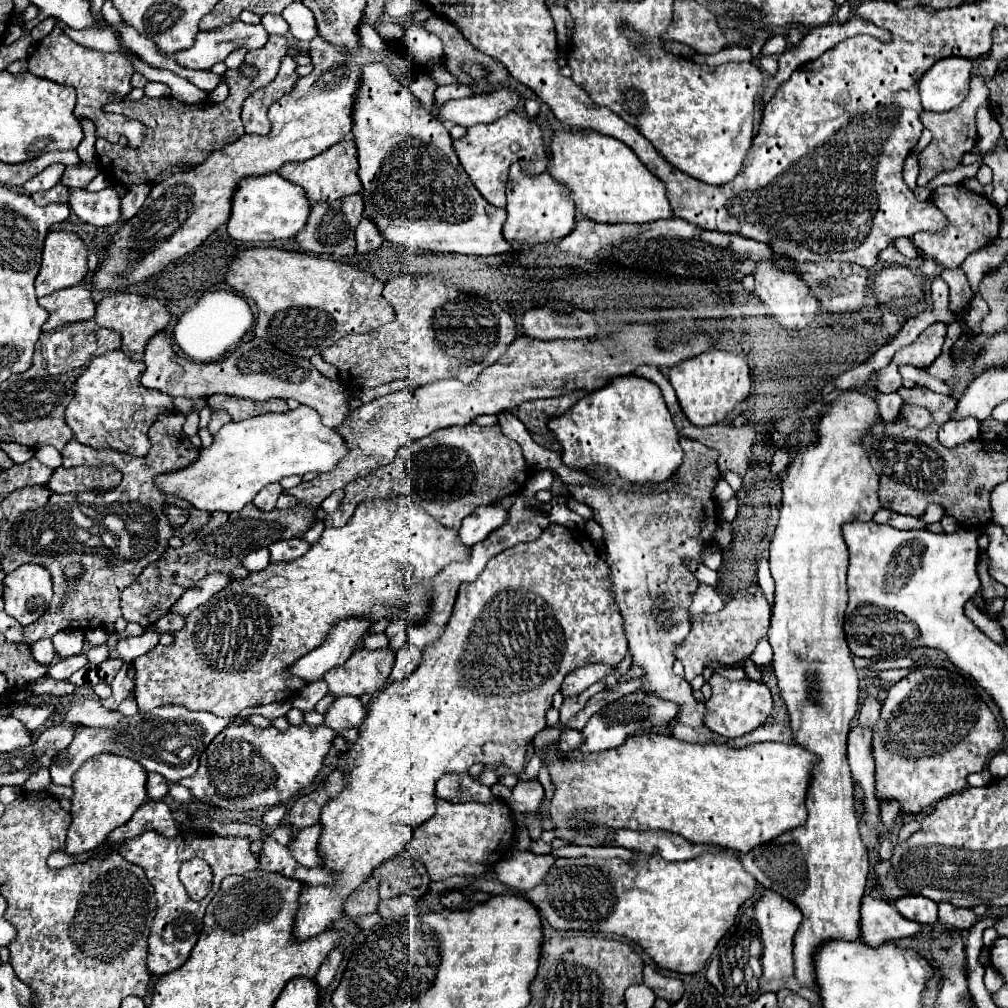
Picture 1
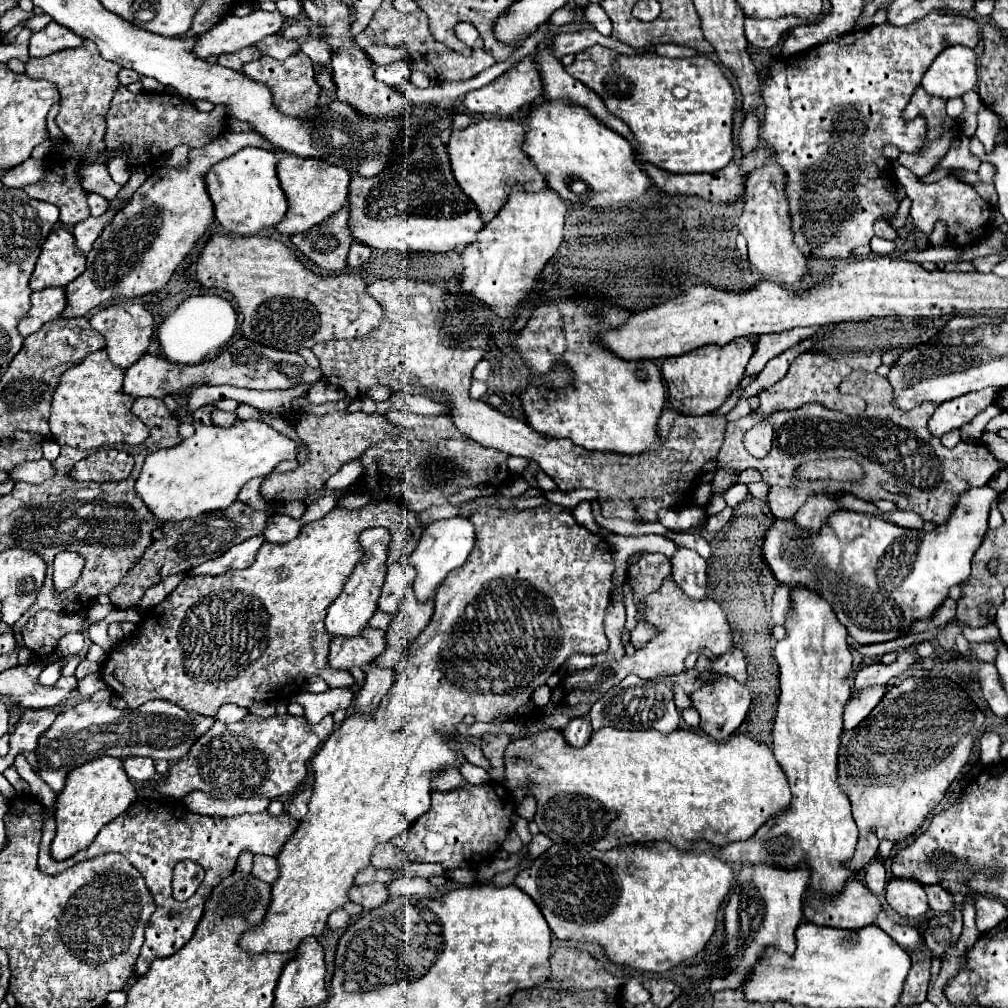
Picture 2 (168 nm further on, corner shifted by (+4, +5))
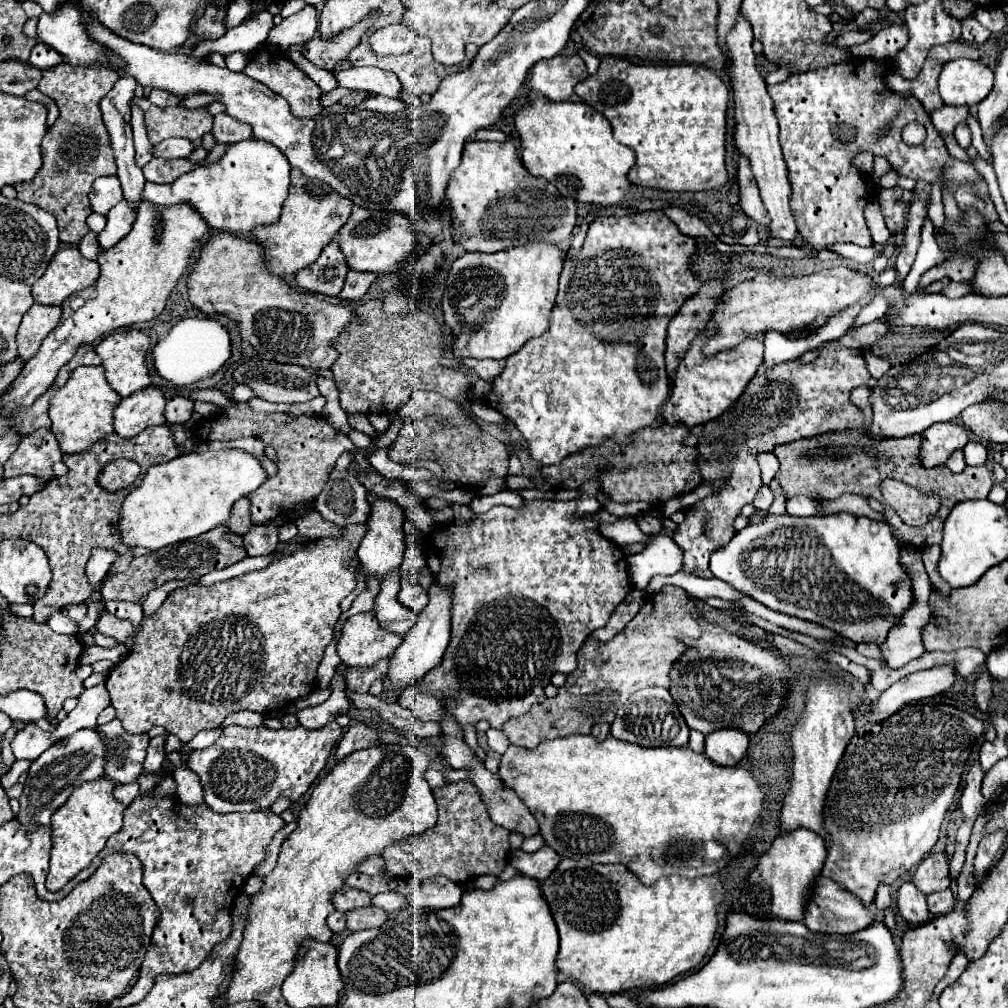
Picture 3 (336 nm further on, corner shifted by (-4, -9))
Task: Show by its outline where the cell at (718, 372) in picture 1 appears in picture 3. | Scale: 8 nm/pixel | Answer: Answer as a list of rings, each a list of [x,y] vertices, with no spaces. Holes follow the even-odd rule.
[[[704,335],[696,337],[688,349],[688,355],[680,361],[674,379],[672,393],[662,407],[662,417],[666,423],[682,423],[686,427],[696,427],[718,419],[720,413],[728,411],[728,407],[744,393],[744,387],[752,381],[754,371],[762,363],[764,345],[758,339],[746,339],[730,351],[722,351],[714,357],[700,355],[700,347],[704,343]]]

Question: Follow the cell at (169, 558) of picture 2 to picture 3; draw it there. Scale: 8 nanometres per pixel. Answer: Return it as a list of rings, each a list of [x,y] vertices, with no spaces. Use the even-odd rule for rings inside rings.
[[[226,525],[214,527],[208,531],[208,535],[200,535],[200,539],[190,539],[188,543],[176,543],[176,547],[162,547],[160,551],[152,551],[148,555],[136,557],[128,571],[112,575],[104,581],[102,587],[102,599],[104,601],[130,601],[142,605],[148,597],[148,593],[168,581],[184,581],[184,579],[196,579],[212,569],[224,569],[230,567],[246,557],[244,549],[244,537],[236,535],[234,531],[228,531]]]

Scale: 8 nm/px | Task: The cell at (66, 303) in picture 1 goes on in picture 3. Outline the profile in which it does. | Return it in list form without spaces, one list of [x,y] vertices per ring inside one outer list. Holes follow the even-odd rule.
[[[34,303],[30,311],[24,315],[20,329],[18,329],[18,353],[24,361],[32,359],[38,349],[42,339],[60,323],[62,317],[62,307],[48,307],[48,305],[38,305]]]

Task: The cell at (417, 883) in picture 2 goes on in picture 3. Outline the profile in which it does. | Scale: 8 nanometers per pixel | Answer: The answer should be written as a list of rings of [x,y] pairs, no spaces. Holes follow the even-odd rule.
[[[392,891],[392,893],[382,893],[382,895],[376,895],[376,897],[372,897],[372,901],[374,901],[374,905],[378,905],[380,909],[384,909],[386,913],[400,911],[400,909],[402,909],[402,907],[408,903],[406,895],[400,895],[400,893],[396,893],[396,891]]]

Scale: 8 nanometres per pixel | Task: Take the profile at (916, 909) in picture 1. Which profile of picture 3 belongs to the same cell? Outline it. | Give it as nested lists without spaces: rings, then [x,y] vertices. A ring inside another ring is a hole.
[[[904,883],[898,889],[898,911],[908,923],[918,923],[920,925],[920,923],[930,921],[930,911],[928,911],[926,897],[912,883]]]

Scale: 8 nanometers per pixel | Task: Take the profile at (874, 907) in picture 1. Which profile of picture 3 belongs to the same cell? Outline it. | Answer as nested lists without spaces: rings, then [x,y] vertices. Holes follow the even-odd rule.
[[[818,877],[814,891],[816,893],[812,893],[812,901],[810,901],[810,905],[806,909],[806,917],[804,917],[804,925],[814,933],[850,935],[850,933],[862,931],[864,927],[868,927],[876,921],[876,915],[870,907],[860,903],[848,889],[840,887],[836,881],[828,879],[828,877]]]

